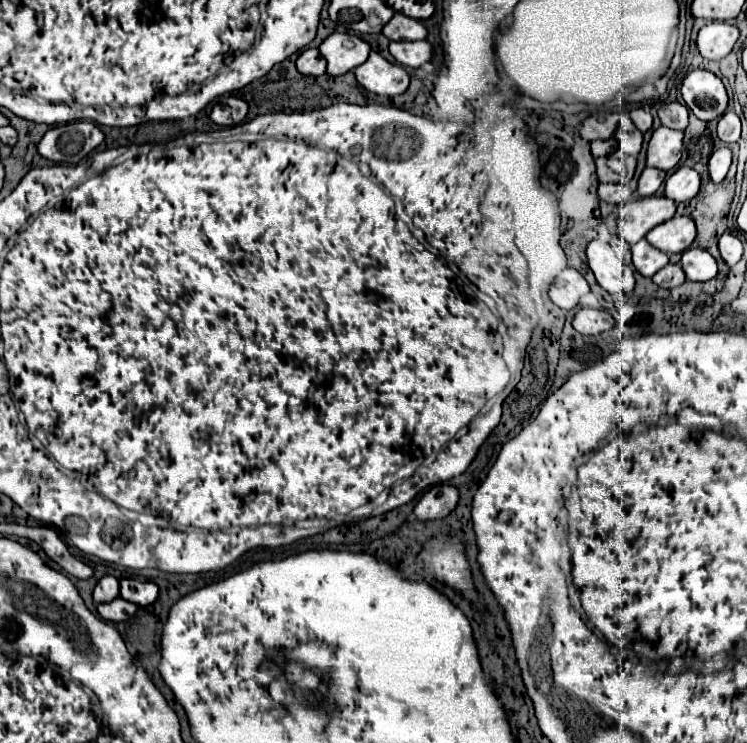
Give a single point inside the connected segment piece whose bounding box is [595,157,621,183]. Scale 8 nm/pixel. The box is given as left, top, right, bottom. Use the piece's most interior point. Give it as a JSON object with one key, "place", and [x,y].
{"place":[604,172]}

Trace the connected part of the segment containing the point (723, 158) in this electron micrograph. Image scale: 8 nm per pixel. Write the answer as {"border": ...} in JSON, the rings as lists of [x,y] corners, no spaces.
{"border":[[[719,147],[713,151],[711,159],[709,159],[709,173],[711,173],[711,179],[715,183],[723,181],[727,171],[729,171],[729,165],[731,165],[731,149],[729,147]]]}

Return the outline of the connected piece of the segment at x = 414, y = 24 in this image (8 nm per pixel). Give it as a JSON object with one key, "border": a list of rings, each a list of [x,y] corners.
{"border":[[[395,13],[393,19],[383,27],[383,35],[389,41],[417,41],[417,39],[425,39],[427,29],[417,19]]]}

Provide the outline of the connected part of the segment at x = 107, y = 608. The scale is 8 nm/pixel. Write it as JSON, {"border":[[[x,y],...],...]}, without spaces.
{"border":[[[113,599],[111,603],[101,603],[97,605],[97,611],[99,615],[105,619],[105,621],[113,621],[113,623],[119,623],[119,621],[125,621],[129,617],[133,617],[137,613],[137,605],[125,601],[125,599]]]}

